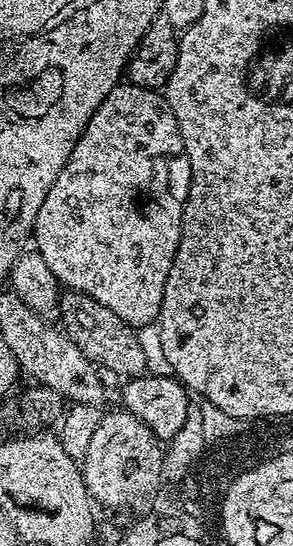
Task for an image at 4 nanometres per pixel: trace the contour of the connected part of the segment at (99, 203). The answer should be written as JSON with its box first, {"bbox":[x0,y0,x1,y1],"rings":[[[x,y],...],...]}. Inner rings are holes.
{"bbox":[34,84,184,328],"rings":[[[131,84],[115,86],[110,92],[110,96],[106,96],[106,100],[102,100],[102,104],[94,112],[94,116],[90,116],[90,120],[86,124],[78,144],[74,144],[62,172],[58,172],[54,184],[50,184],[50,192],[46,192],[46,200],[42,200],[42,208],[38,208],[34,227],[34,243],[36,242],[34,250],[35,253],[42,256],[42,260],[46,260],[46,265],[50,267],[50,272],[54,272],[57,283],[69,291],[84,293],[96,300],[98,304],[110,308],[115,315],[125,321],[126,326],[135,328],[150,326],[160,316],[162,296],[166,292],[166,276],[170,276],[170,268],[174,264],[174,256],[180,243],[180,225],[184,219],[181,199],[172,198],[172,190],[168,187],[168,161],[175,154],[183,155],[183,152],[184,145],[182,136],[178,132],[178,120],[174,120],[174,112],[168,107],[168,99],[164,97],[163,93],[138,88]]]}

